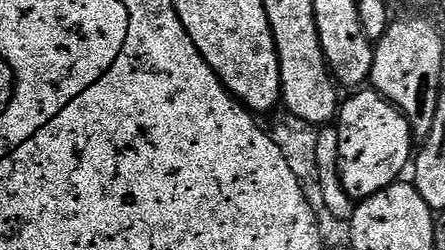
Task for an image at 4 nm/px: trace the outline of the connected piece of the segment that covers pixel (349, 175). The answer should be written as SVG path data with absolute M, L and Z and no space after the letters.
M360 88L353 94L353 98L343 99L334 129L338 136L342 188L352 199L363 200L391 186L404 169L404 173L409 169L414 158L414 139L400 109L391 106L377 90Z

